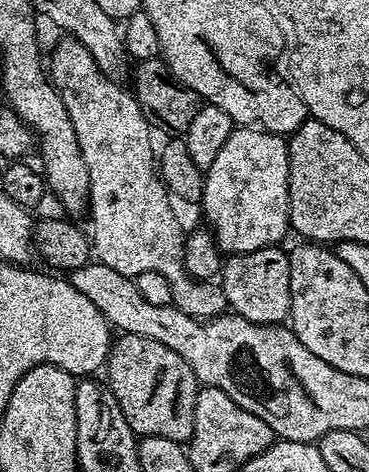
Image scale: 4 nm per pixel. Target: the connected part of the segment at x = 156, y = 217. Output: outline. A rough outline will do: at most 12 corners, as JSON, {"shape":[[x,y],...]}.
{"shape":[[72,36],[47,58],[89,173],[96,261],[159,272],[173,305],[226,313],[190,278],[150,119]]}

